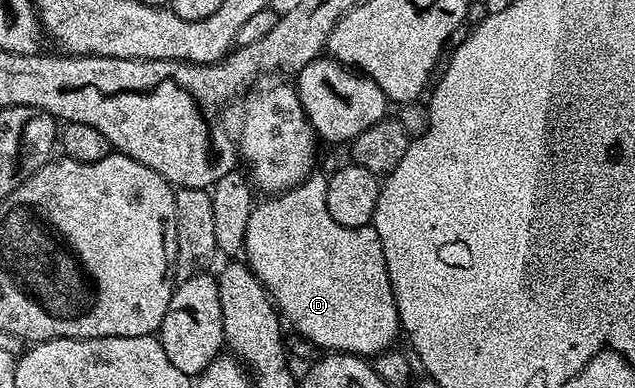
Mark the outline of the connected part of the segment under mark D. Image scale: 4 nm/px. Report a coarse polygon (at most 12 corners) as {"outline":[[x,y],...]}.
{"outline":[[328,178],[254,206],[244,262],[325,353],[376,357],[401,318],[372,227]]}

